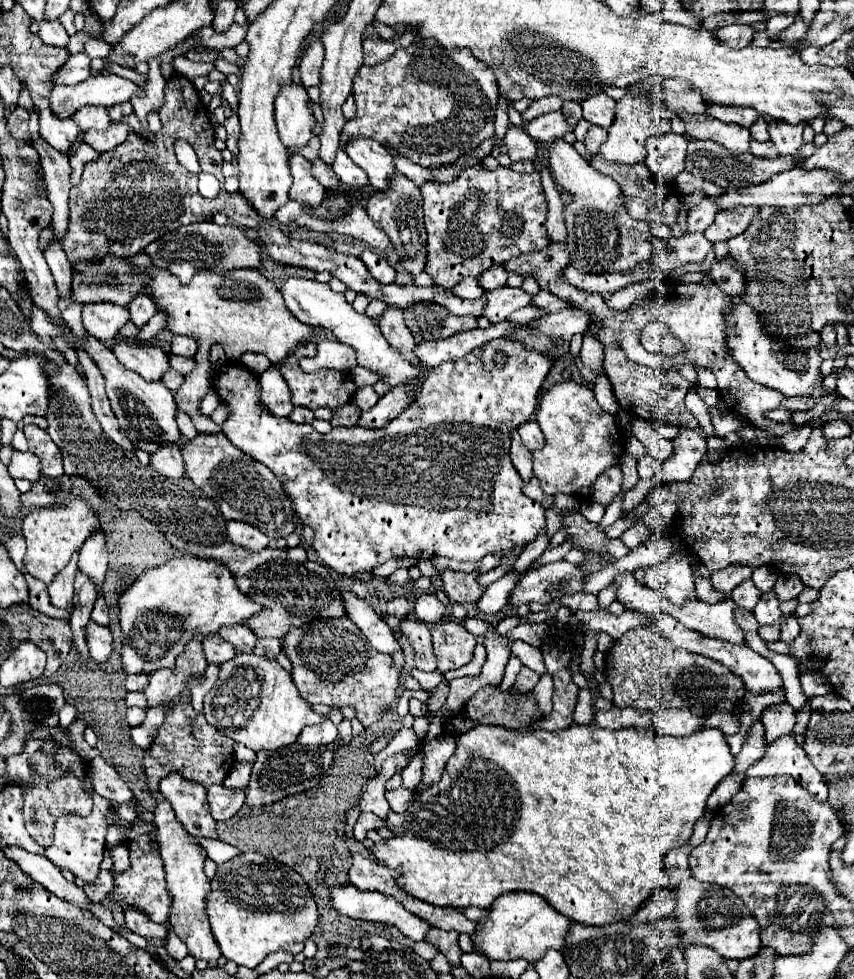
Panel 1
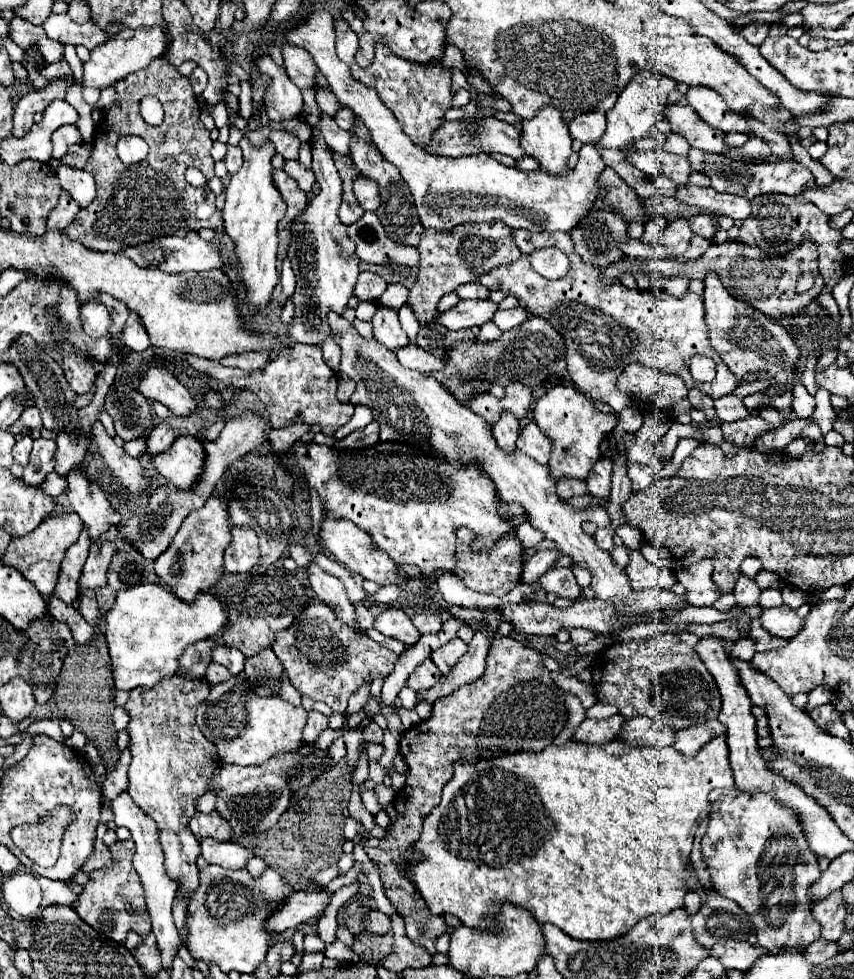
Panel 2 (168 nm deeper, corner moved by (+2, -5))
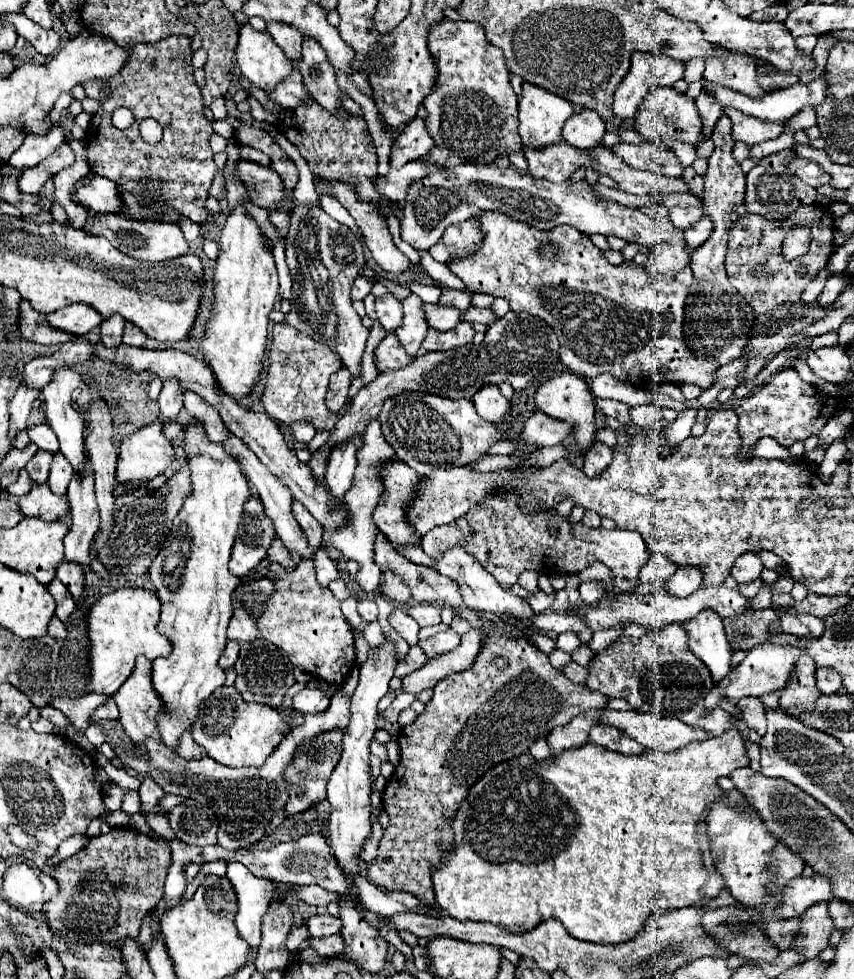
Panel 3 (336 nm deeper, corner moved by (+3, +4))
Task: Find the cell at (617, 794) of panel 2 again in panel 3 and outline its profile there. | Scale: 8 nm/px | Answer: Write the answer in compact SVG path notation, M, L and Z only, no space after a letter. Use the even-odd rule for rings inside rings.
M737 728L727 730L719 738L709 738L699 744L687 744L685 748L679 748L675 752L659 752L659 750L645 750L641 754L617 754L611 752L599 744L583 744L579 748L563 750L561 754L553 754L549 762L537 762L531 754L523 754L513 760L505 760L491 768L487 774L483 774L471 788L467 798L459 804L455 818L451 820L451 828L455 834L451 852L445 852L441 858L441 864L433 866L431 878L435 886L435 900L441 910L445 910L449 916L457 918L459 922L491 922L507 932L527 932L535 928L539 922L547 918L557 918L565 930L579 940L587 942L599 942L599 944L619 944L627 942L637 936L637 932L643 928L643 922L651 914L663 914L665 910L683 908L699 904L701 898L715 898L719 890L725 886L723 878L717 874L711 862L709 854L709 833L706 827L706 817L713 804L713 800L721 794L715 780L719 776L729 776L735 768L749 764L749 758L745 754L743 738Z

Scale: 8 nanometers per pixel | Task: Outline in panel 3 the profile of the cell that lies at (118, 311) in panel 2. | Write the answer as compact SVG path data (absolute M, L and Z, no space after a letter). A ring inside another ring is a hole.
M113 314L113 316L105 318L105 320L99 324L103 344L107 344L107 346L115 348L115 344L119 344L119 342L121 342L123 326L125 326L125 318L123 318L123 316L119 316L119 314Z

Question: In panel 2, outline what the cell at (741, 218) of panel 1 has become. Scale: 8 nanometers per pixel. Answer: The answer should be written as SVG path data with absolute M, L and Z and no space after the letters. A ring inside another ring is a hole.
M696 215L692 217L692 231L700 237L706 237L706 239L712 239L714 235L714 225L712 225L712 219L706 217L706 215Z

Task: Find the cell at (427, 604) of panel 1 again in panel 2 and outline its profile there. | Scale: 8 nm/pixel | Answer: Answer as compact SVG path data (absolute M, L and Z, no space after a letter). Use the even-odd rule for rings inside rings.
M418 613L414 619L412 619L414 627L424 635L424 633L436 633L440 627L442 627L442 619L438 613Z

